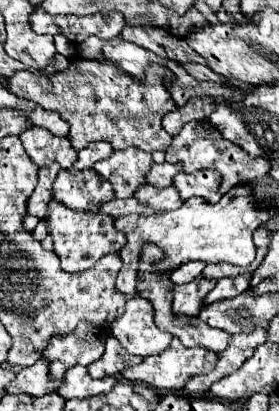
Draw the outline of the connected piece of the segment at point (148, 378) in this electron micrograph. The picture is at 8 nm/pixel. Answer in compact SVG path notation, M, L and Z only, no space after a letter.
M173 338L173 342L161 354L143 358L141 364L125 368L121 372L121 376L131 382L143 382L143 384L149 384L149 386L161 388L161 390L181 390L183 384L187 382L187 378L191 378L195 374L207 374L215 368L215 364L217 364L215 352L211 352L207 348L185 348L179 342L179 338Z

